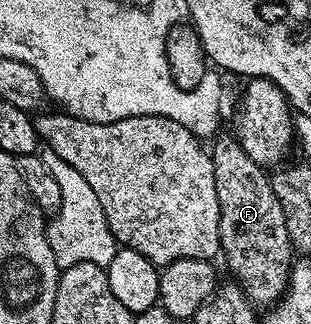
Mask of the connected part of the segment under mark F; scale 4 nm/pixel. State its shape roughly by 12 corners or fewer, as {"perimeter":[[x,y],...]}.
{"perimeter":[[210,143],[219,249],[256,307],[286,294],[293,247],[268,171]]}

